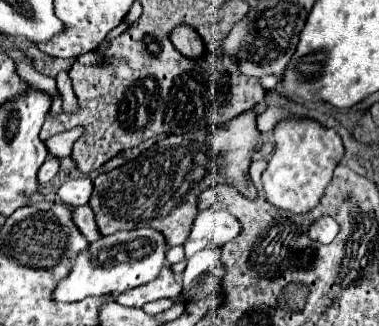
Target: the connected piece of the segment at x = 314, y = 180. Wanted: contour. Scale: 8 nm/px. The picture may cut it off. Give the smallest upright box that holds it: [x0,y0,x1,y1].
[261,118,343,214]

